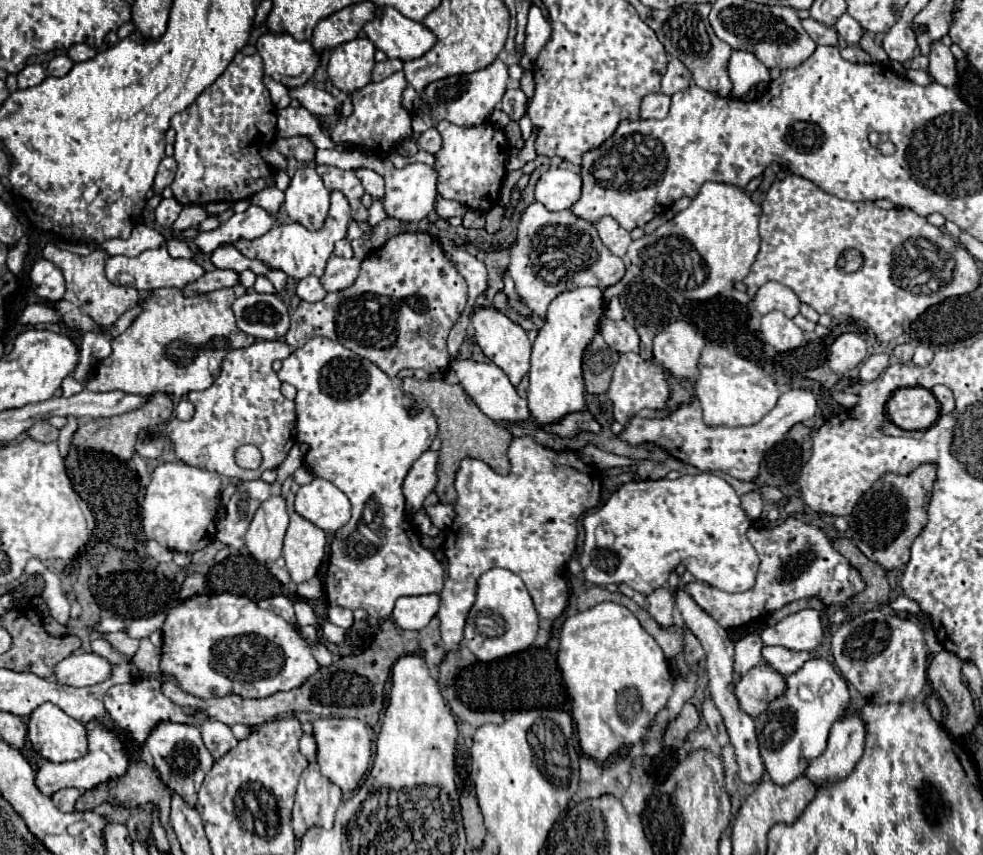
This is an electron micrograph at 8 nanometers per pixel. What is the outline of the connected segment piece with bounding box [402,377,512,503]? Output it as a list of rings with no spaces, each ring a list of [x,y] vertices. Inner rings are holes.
[[[410,377],[410,379],[402,381],[402,389],[406,393],[412,393],[418,399],[424,399],[426,405],[438,417],[438,437],[442,441],[442,447],[440,447],[440,459],[438,459],[438,483],[436,483],[434,491],[442,503],[456,501],[456,491],[452,489],[452,481],[454,481],[454,473],[458,471],[458,463],[462,457],[480,459],[500,475],[506,475],[510,471],[510,463],[506,457],[506,449],[512,441],[510,431],[504,429],[502,425],[496,425],[492,419],[488,419],[476,407],[476,403],[464,393],[464,387],[460,383],[452,385],[452,383],[444,381],[442,377],[434,377],[434,379],[426,379],[426,381]]]

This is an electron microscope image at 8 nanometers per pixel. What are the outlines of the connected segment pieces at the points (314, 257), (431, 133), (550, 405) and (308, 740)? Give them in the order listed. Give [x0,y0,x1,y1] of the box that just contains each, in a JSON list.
[[232,191,350,281],[418,127,442,155],[528,287,602,427],[299,734,317,763]]

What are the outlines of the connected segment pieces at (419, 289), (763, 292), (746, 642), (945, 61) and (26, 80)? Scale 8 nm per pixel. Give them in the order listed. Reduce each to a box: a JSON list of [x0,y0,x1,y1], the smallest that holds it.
[[284,233,466,377],[752,281,800,319],[734,633,762,675],[928,41,958,87],[18,65,46,89]]

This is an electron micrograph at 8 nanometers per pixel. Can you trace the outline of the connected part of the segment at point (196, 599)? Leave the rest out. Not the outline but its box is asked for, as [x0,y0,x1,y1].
[160,593,318,699]

